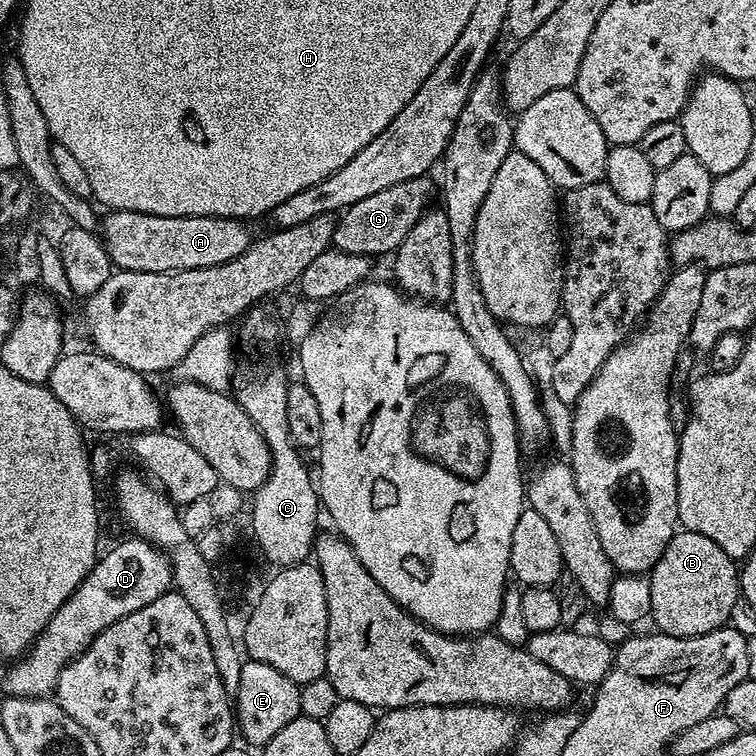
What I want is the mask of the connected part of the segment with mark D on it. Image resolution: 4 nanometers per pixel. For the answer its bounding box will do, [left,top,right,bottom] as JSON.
[8,538,173,698]

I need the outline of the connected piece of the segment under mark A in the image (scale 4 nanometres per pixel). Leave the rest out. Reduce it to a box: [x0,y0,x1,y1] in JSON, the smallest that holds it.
[98,210,254,272]

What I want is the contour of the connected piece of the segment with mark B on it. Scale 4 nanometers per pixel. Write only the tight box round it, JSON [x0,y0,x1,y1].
[650,531,741,636]

